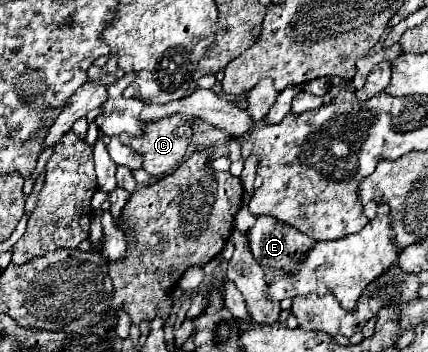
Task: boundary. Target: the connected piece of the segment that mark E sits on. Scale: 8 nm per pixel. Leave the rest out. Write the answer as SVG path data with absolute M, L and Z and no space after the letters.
M259 216L255 226L247 230L249 250L263 268L291 270L299 258L313 246L313 238L277 222L269 216Z

